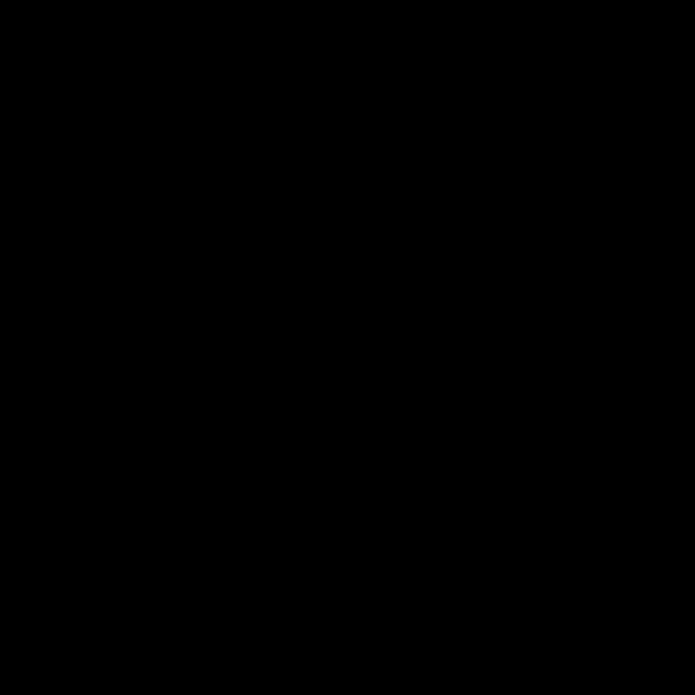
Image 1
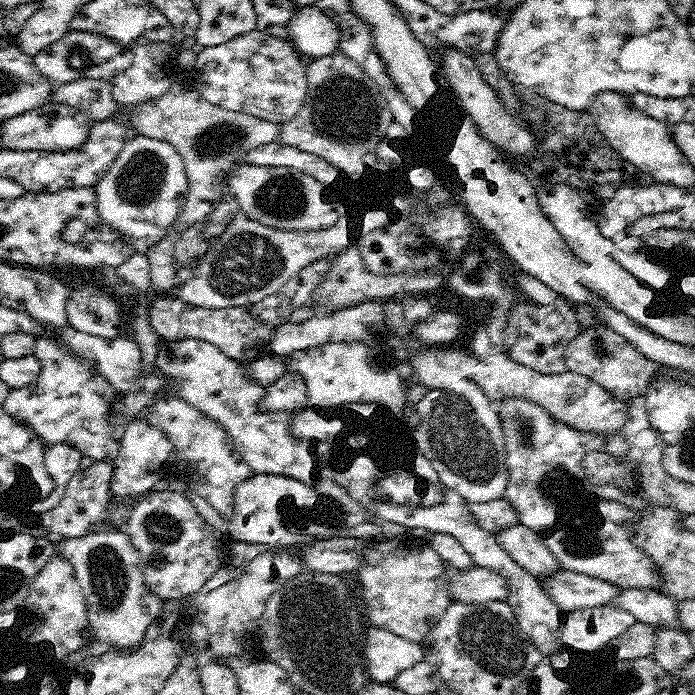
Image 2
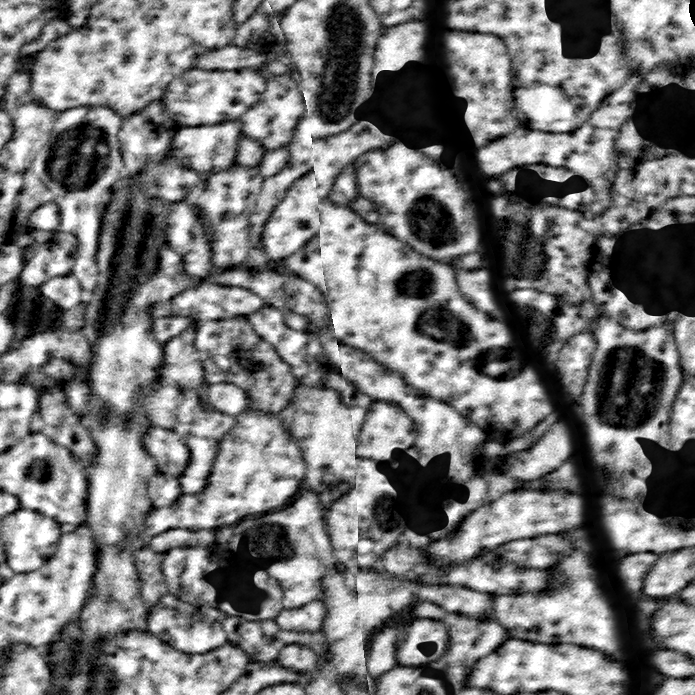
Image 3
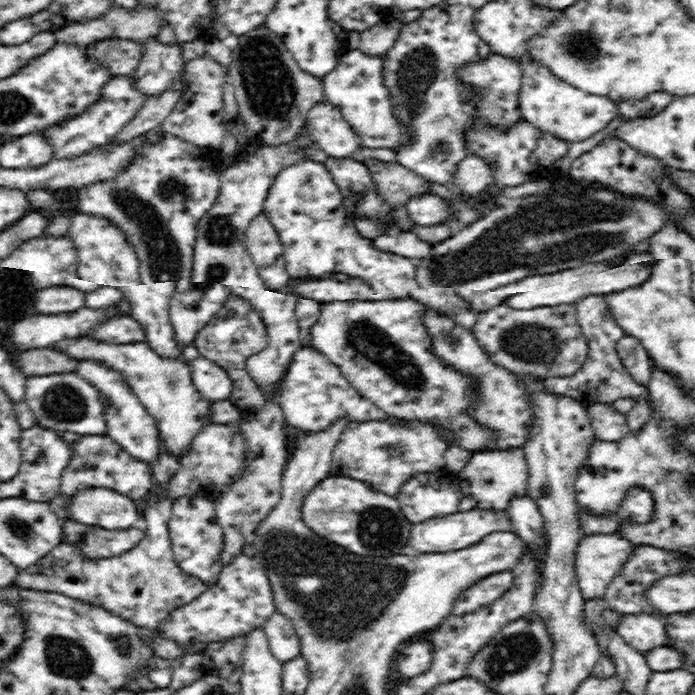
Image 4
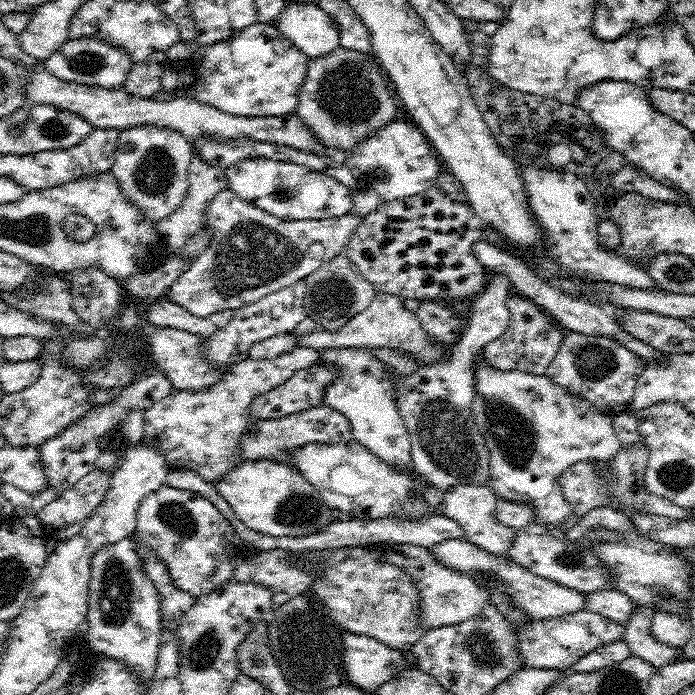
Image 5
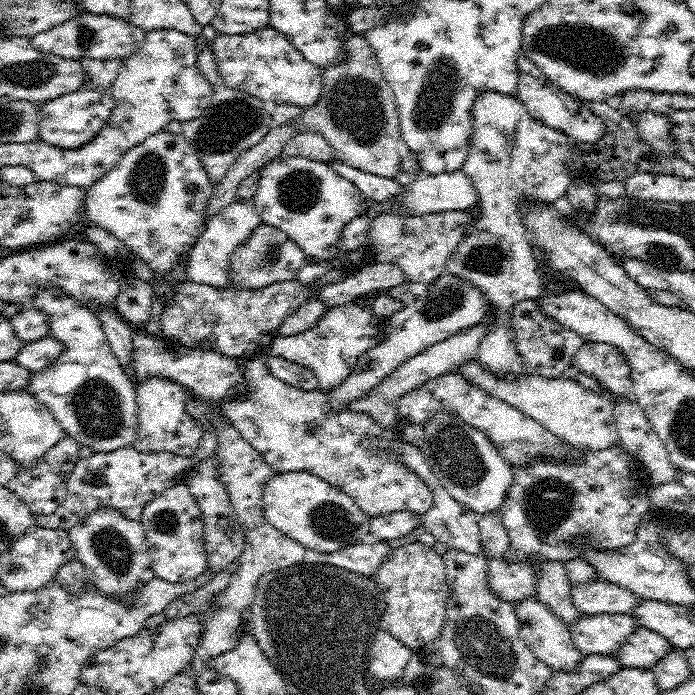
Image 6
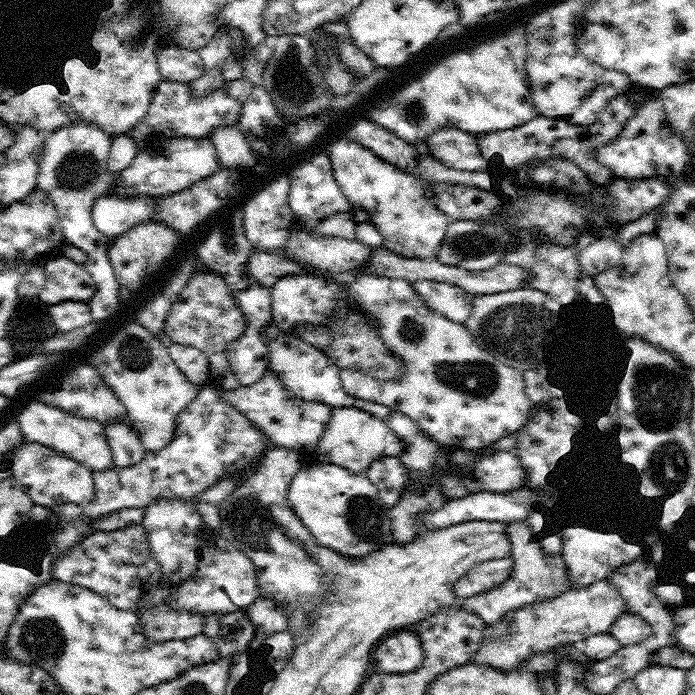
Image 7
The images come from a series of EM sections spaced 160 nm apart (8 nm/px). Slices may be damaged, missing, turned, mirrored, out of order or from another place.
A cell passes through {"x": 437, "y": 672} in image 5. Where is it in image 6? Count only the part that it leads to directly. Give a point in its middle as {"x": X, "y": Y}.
{"x": 481, "y": 640}

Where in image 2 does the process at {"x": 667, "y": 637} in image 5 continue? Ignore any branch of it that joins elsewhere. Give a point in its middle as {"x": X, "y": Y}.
{"x": 692, "y": 614}

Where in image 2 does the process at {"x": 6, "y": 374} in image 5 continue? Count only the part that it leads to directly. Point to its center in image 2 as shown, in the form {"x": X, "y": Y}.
{"x": 16, "y": 373}

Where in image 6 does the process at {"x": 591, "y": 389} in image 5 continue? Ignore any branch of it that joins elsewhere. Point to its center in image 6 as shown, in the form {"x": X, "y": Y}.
{"x": 602, "y": 361}

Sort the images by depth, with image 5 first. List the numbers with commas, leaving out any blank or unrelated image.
5, 2, 6, 4, 7, 3

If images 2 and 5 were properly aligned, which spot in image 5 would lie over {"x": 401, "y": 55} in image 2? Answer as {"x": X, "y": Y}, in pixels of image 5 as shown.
{"x": 409, "y": 48}

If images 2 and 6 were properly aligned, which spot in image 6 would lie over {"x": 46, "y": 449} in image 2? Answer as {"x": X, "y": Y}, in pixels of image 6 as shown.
{"x": 54, "y": 442}

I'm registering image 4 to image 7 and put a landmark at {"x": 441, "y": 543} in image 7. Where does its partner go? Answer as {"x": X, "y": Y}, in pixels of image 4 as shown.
{"x": 465, "y": 551}

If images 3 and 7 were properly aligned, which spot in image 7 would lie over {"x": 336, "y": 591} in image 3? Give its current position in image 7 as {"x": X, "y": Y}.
{"x": 316, "y": 568}

